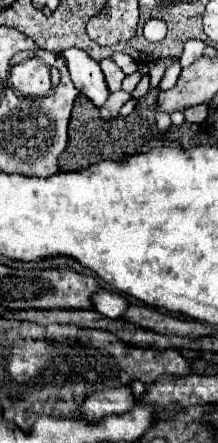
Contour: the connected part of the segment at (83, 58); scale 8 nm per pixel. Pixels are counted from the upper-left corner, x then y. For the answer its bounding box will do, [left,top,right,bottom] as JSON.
[61,49,109,109]

